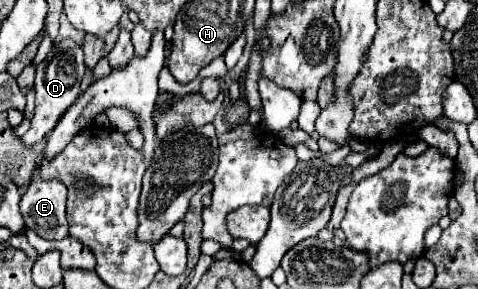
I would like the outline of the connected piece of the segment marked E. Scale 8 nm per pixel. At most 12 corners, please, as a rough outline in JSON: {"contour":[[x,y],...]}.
{"contour":[[33,181],[21,197],[25,227],[67,237],[61,181]]}

